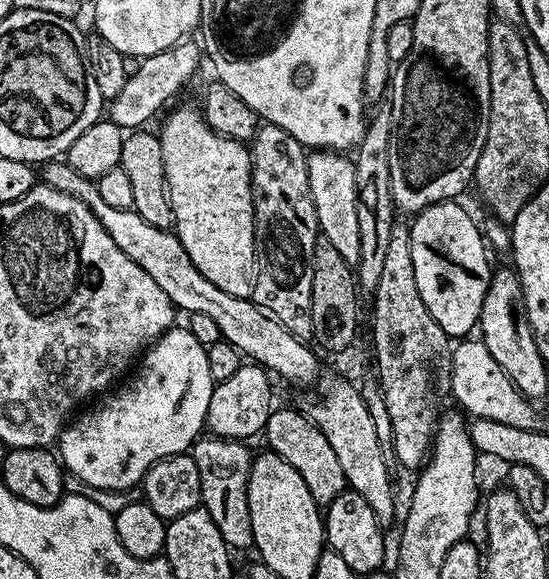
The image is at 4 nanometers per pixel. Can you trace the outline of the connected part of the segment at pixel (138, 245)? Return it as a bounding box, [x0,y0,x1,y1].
[40,161,319,383]

